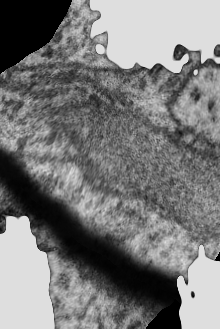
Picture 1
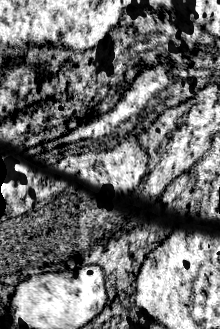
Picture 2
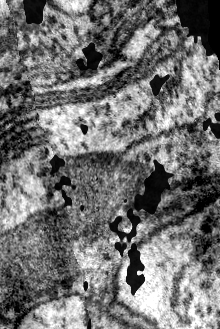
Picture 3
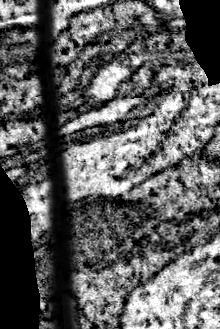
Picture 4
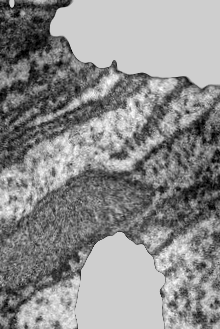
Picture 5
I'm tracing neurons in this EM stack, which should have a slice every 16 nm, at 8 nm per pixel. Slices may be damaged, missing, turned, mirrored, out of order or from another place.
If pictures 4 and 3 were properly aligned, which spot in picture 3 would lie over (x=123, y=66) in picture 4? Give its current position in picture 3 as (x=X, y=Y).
(x=156, y=25)

